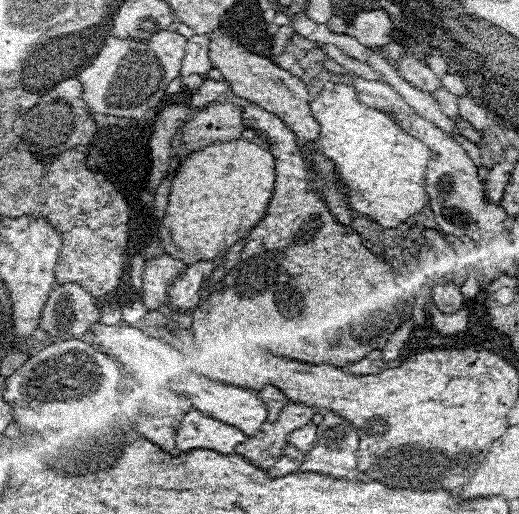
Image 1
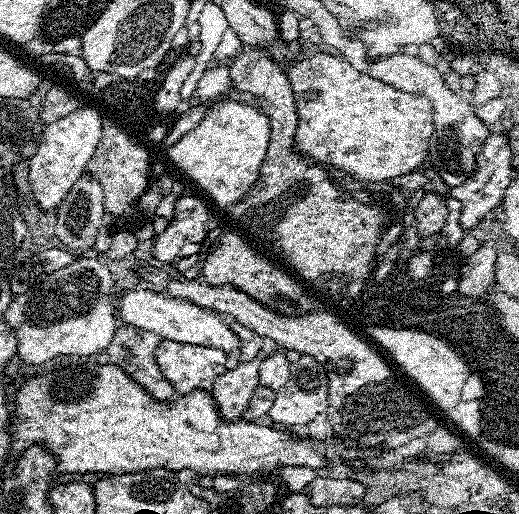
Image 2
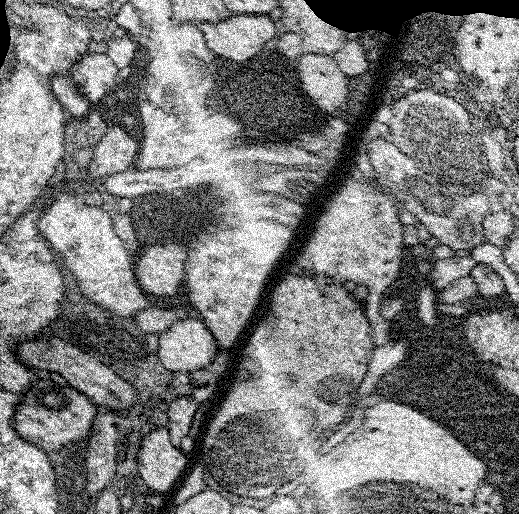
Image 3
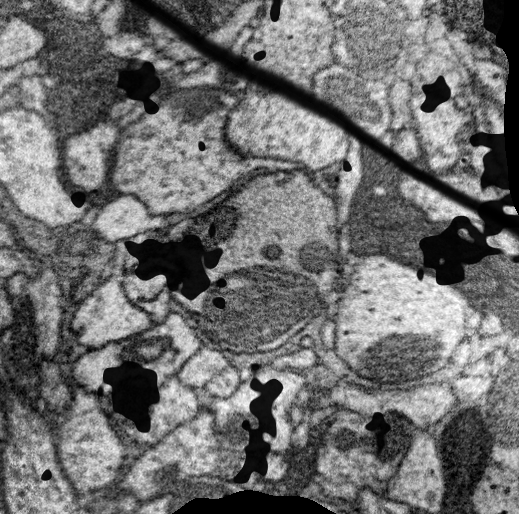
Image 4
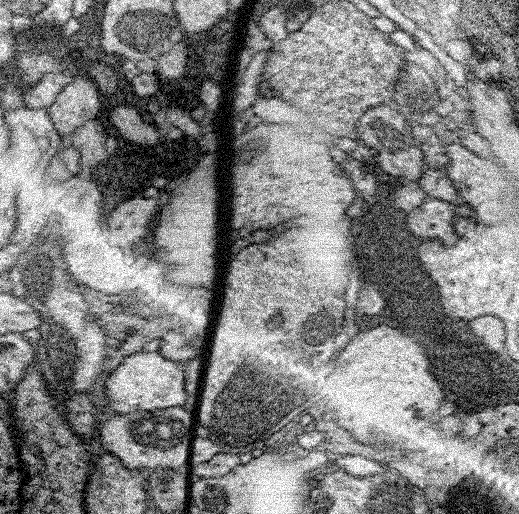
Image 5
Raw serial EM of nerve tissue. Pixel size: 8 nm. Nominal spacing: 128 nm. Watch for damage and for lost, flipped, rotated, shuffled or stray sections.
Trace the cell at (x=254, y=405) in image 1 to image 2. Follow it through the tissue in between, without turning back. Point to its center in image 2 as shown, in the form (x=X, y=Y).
(x=174, y=319)

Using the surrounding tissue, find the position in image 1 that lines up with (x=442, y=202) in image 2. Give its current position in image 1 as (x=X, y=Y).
(x=436, y=246)

